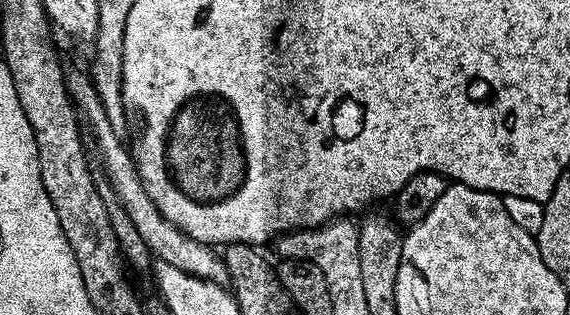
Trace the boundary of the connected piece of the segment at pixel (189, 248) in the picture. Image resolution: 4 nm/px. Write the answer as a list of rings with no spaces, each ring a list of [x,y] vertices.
[[[66,64],[64,70],[65,86],[73,99],[73,104],[79,110],[88,132],[90,129],[94,139],[97,140],[96,156],[101,158],[101,166],[107,171],[111,188],[115,190],[115,195],[119,195],[119,203],[123,203],[123,211],[127,211],[128,217],[135,222],[139,236],[143,238],[143,243],[147,243],[150,254],[157,261],[171,263],[171,267],[179,267],[179,271],[187,271],[187,275],[195,275],[204,281],[228,282],[228,271],[222,254],[214,246],[199,243],[191,239],[191,235],[175,227],[175,223],[167,220],[159,211],[159,207],[155,207],[151,195],[147,195],[147,187],[143,187],[143,179],[139,175],[137,164],[133,161],[133,154],[123,138],[115,135],[115,127],[111,127],[111,119],[107,119],[107,111],[99,99],[99,91],[95,91],[92,76],[86,70],[84,73],[77,65]]]

